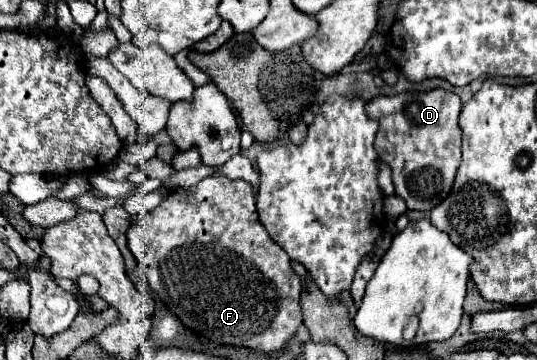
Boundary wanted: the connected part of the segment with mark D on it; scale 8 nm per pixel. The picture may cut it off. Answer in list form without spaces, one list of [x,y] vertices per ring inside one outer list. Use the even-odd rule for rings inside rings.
[[[443,89],[377,97],[367,103],[367,113],[379,119],[375,147],[391,167],[395,195],[407,203],[407,209],[429,213],[449,195],[461,161],[461,129],[457,125],[459,111],[459,97]]]

